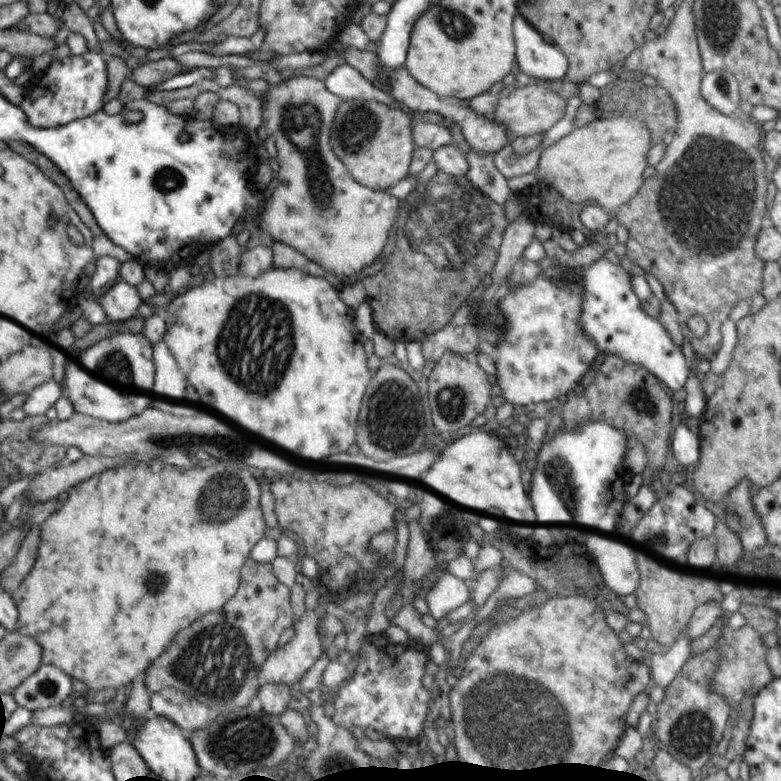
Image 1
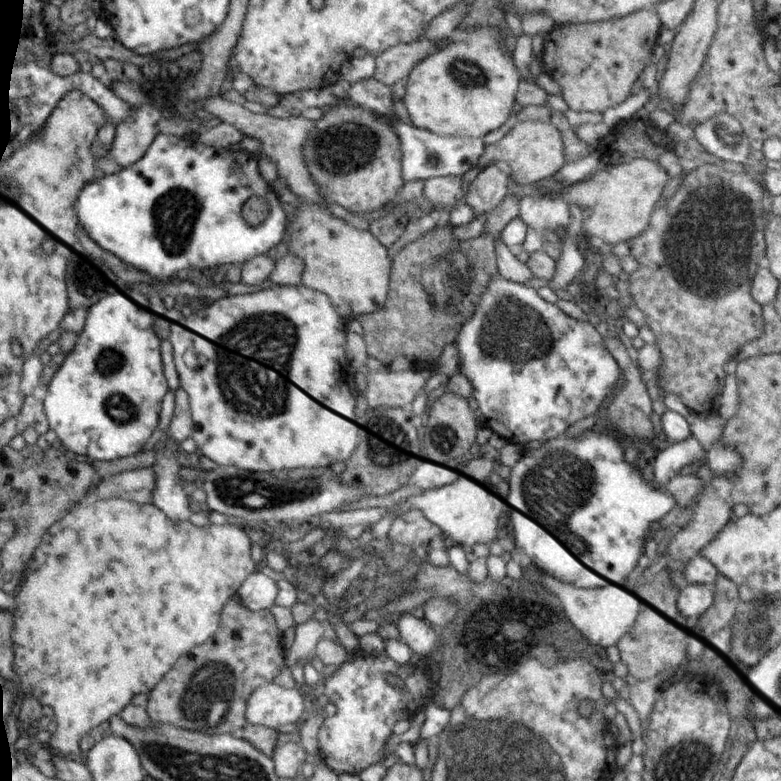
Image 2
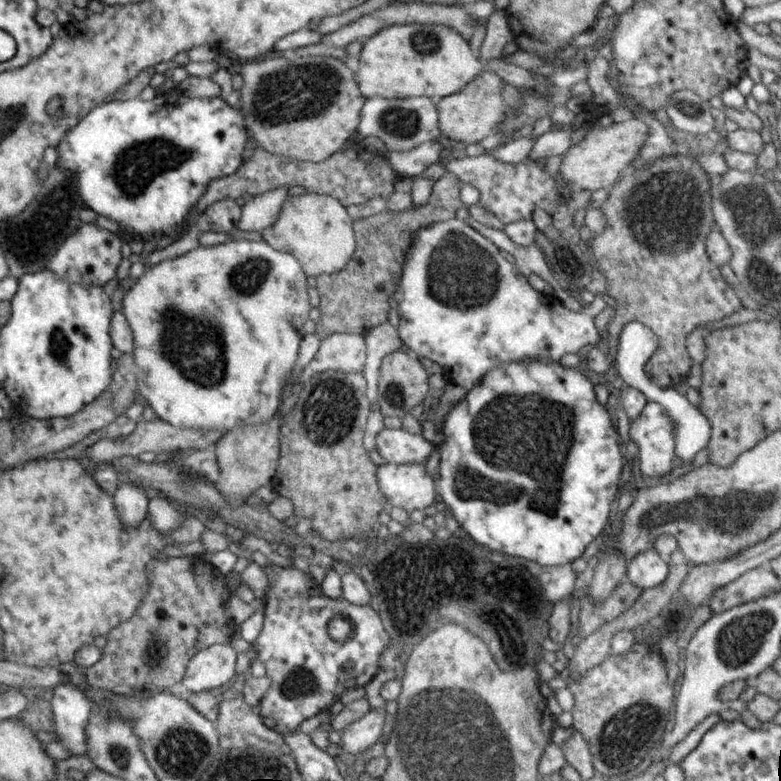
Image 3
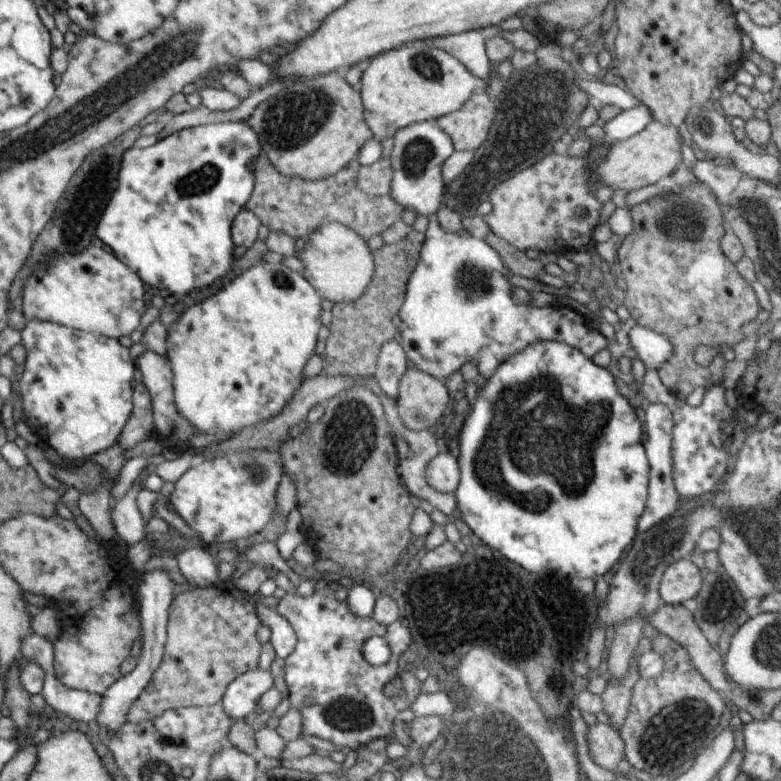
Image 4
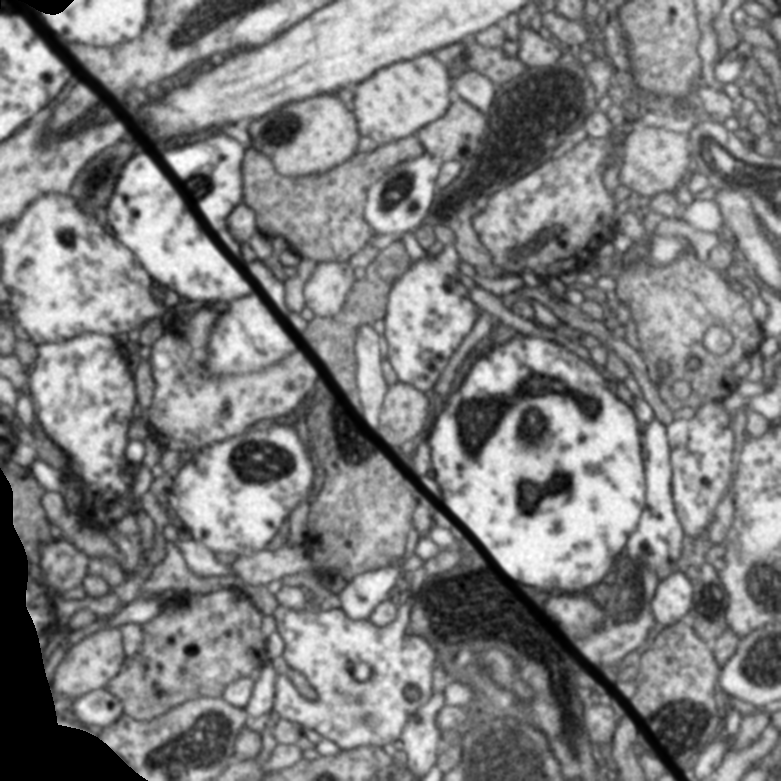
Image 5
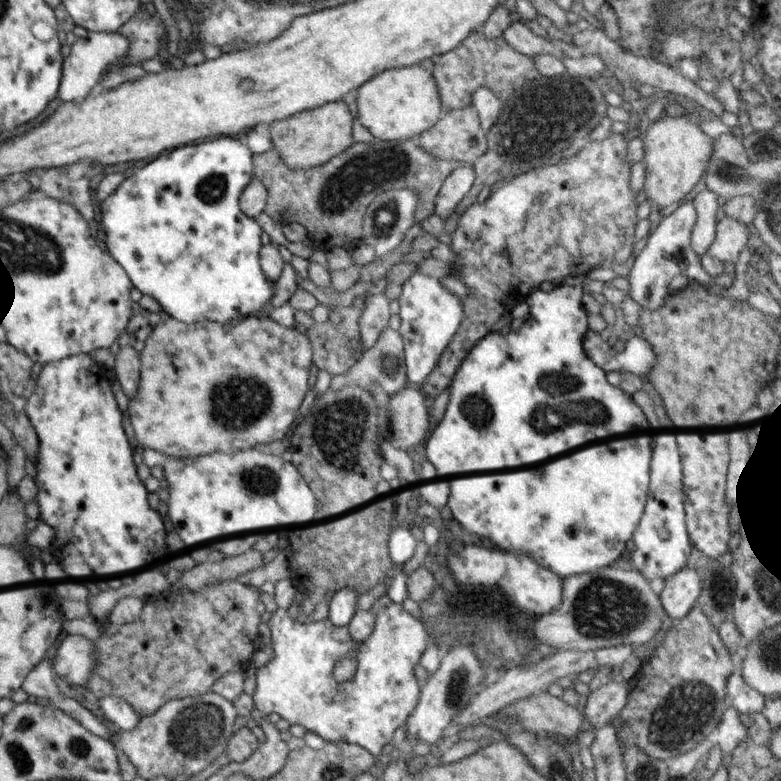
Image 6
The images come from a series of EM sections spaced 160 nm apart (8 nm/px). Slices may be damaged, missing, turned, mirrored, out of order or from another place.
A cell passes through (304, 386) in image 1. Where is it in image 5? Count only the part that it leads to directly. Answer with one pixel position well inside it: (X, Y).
(261, 330)

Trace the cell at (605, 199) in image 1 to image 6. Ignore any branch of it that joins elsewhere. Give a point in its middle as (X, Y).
(677, 154)

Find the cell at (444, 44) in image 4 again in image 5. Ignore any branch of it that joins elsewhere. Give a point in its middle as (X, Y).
(474, 88)

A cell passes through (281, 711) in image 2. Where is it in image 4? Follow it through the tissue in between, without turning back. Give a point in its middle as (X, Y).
(242, 697)

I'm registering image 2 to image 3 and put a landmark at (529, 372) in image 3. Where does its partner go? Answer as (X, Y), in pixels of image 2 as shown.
(573, 416)

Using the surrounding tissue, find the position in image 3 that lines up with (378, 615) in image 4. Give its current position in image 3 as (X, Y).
(342, 596)

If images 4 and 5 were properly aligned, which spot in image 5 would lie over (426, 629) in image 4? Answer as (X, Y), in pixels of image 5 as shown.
(434, 622)

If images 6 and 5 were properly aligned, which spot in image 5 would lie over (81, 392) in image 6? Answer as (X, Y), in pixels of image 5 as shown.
(86, 379)

